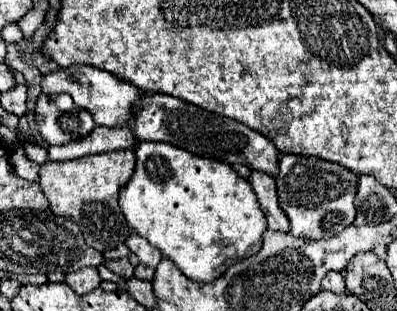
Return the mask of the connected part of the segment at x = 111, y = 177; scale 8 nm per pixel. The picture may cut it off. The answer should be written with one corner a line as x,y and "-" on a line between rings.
130,149
86,155
72,161
46,161
40,165
38,183
52,213
72,219
86,237
86,243
102,253
124,243
130,235
130,227
118,207
118,189
128,183
134,173
134,163
136,157

